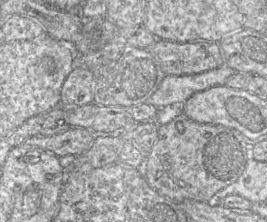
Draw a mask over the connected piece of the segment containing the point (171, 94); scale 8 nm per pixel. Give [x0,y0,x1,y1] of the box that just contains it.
[146,64,236,109]

